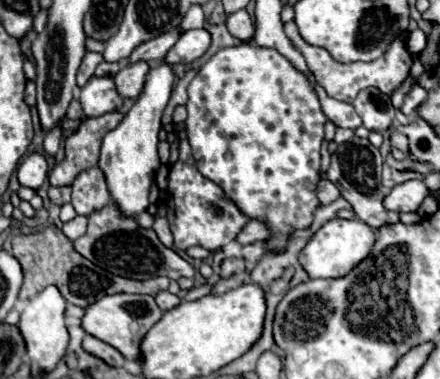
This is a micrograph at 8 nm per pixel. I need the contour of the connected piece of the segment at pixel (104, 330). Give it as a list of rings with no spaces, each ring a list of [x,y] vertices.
[[[118,293],[118,295],[104,295],[104,299],[98,299],[92,303],[92,307],[84,309],[84,317],[80,319],[82,329],[98,337],[100,341],[112,345],[118,349],[126,359],[138,361],[138,347],[140,339],[144,333],[162,317],[162,311],[158,309],[154,297],[150,295],[128,295],[128,293]]]

